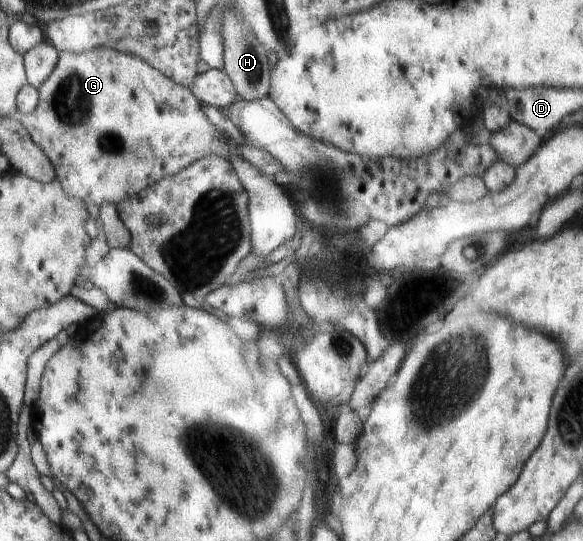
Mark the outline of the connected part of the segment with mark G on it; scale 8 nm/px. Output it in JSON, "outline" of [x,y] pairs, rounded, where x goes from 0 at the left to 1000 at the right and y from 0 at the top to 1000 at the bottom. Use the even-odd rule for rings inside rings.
{"outline":[[[166,89],[136,98],[103,96],[94,128],[65,165],[65,196],[57,203],[57,209],[34,213],[33,224],[39,229],[39,235],[45,235],[50,253],[60,262],[60,268],[84,292],[93,309],[94,331],[106,338],[115,357],[142,370],[142,375],[149,375],[151,381],[158,379],[163,386],[177,377],[199,381],[208,373],[214,373],[218,366],[228,364],[252,349],[252,346],[276,336],[280,329],[307,322],[345,292],[353,288],[386,290],[384,246],[365,226],[360,226],[345,198],[343,187],[331,177],[324,163],[300,153],[292,140],[280,139],[280,133],[259,124],[250,111],[199,96],[187,89]]]}

